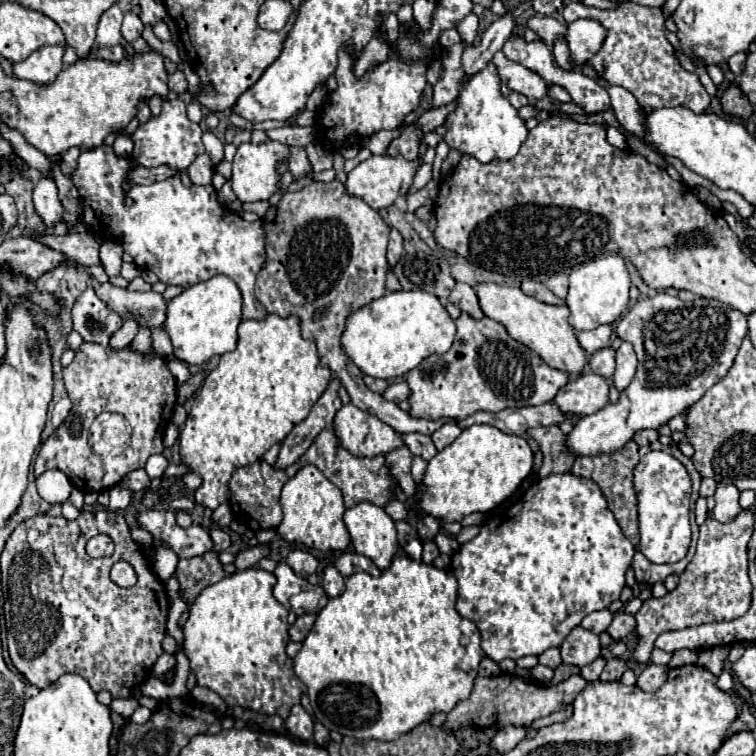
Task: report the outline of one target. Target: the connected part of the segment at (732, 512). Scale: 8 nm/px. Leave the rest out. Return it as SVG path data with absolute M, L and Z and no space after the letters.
M718 484L716 494L714 494L716 506L714 506L712 514L708 514L708 518L714 518L718 522L732 522L742 512L742 506L738 504L738 496L740 496L740 492L736 486Z

